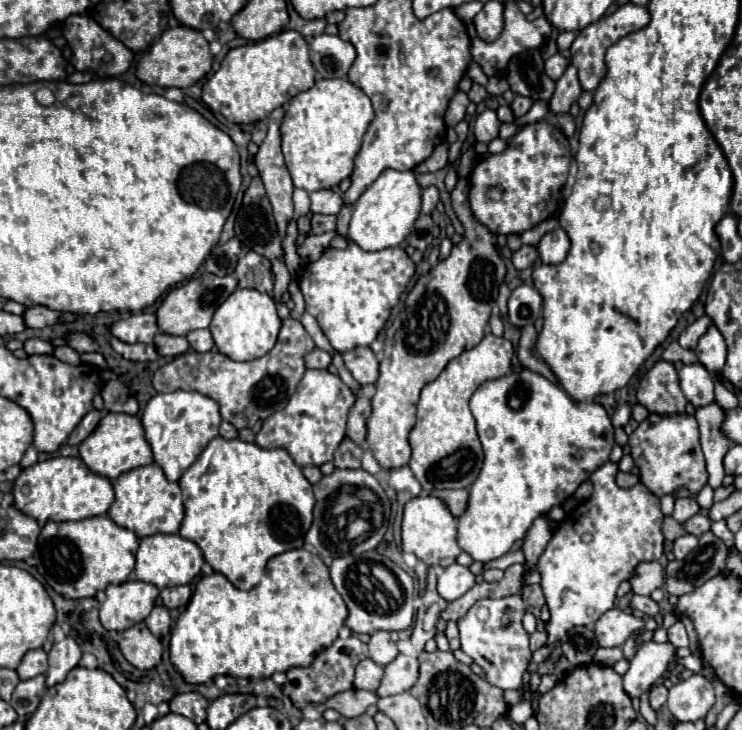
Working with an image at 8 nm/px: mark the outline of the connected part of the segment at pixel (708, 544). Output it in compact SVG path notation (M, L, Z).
M712 531L704 533L698 537L698 547L682 561L670 561L666 567L666 589L670 595L684 595L694 591L696 587L700 587L702 583L706 583L708 579L712 579L714 575L724 573L726 569L726 543L722 539L718 539Z

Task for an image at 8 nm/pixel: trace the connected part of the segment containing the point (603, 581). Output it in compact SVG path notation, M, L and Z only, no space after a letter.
M606 463L598 471L592 473L594 493L590 499L582 501L552 533L552 539L548 541L546 551L540 555L538 561L538 573L542 577L542 591L546 597L546 605L550 609L550 621L546 623L548 631L548 643L540 647L534 653L534 661L546 661L552 651L552 643L558 641L562 635L566 635L568 629L578 625L592 625L600 615L604 615L608 609L614 607L616 589L622 581L628 581L632 577L632 571L640 563L658 561L662 557L662 511L660 511L660 499L652 495L642 483L636 483L630 489L620 489L614 481L618 471L618 465Z

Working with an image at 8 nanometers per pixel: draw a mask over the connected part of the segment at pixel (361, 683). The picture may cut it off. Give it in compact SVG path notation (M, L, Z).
M362 659L356 667L354 675L354 689L364 689L364 691L376 691L378 683L382 679L384 669L376 665L372 659Z

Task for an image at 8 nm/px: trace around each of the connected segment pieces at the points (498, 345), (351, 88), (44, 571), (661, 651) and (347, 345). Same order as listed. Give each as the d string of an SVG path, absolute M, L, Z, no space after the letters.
M486 335L476 347L454 357L438 379L422 389L418 401L418 421L410 431L412 459L408 463L422 489L468 489L474 483L482 467L484 453L468 399L486 379L496 379L510 373L512 357L514 347L508 339Z
M320 79L308 91L298 93L290 101L280 127L282 153L294 187L310 193L338 187L342 179L350 177L354 157L360 151L362 137L372 119L374 109L370 99L348 79Z
M108 515L64 523L50 521L42 527L38 539L38 551L34 555L36 569L46 579L46 583L66 599L94 597L108 585L128 581L134 571L138 545L140 539L132 531L118 527Z
M644 641L636 645L636 655L630 661L630 669L624 675L624 689L630 697L640 697L646 693L662 675L668 663L676 657L676 649L670 641L656 643Z
M348 241L346 249L328 247L318 261L306 263L298 285L306 301L306 311L316 317L330 345L338 353L346 353L354 347L366 347L378 337L414 273L416 265L402 247L368 253L354 241Z

